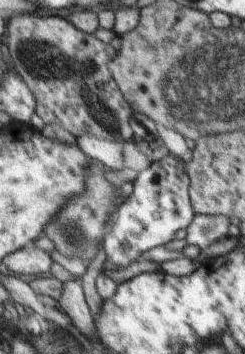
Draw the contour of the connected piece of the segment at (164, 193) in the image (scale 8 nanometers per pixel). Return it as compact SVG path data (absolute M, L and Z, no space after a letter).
M168 156L150 164L147 170L141 171L133 182L133 193L118 207L116 220L112 225L112 232L107 236L107 258L115 264L116 270L125 268L137 262L143 252L155 246L163 246L174 240L175 232L180 228L186 229L193 220L194 213L189 201L189 176L185 172L185 162L175 156Z

